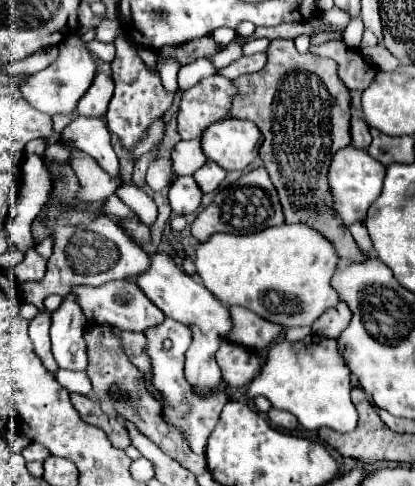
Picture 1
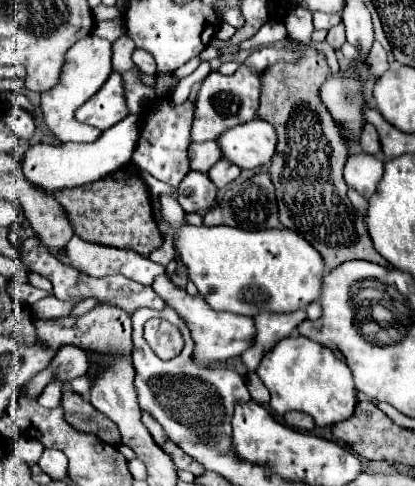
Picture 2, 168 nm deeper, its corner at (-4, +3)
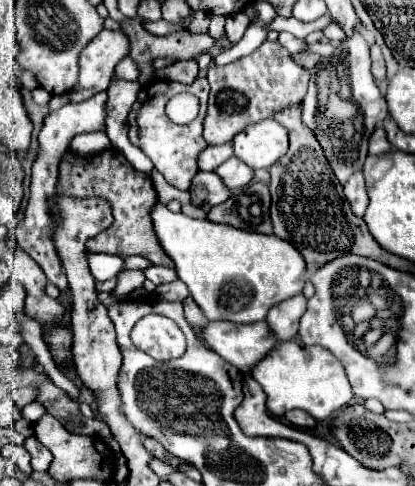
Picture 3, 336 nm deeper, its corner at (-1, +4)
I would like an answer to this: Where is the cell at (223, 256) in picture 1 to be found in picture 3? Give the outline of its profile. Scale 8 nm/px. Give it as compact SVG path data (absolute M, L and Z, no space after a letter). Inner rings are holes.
M155 204L153 224L157 238L167 252L167 256L175 262L179 278L187 284L191 298L203 310L205 318L211 322L227 320L237 324L253 324L265 320L265 314L275 304L299 294L305 286L305 262L303 256L289 244L279 240L277 236L265 236L257 232L245 232L227 224L215 224L211 220L197 220L185 214L175 214L163 204Z

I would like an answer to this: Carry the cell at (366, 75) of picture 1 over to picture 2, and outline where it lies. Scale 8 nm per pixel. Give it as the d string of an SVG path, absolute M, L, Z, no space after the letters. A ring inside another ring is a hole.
M342 23L336 25L336 27L332 27L332 29L328 31L326 43L328 43L334 51L338 51L338 49L346 43L346 37L344 37L344 25L342 25Z

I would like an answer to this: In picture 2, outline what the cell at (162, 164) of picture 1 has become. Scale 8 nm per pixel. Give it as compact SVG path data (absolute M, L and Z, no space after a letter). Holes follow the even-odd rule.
M170 95L164 97L158 105L148 105L142 119L142 133L136 145L132 159L144 171L148 171L158 181L164 181L172 187L178 187L180 181L190 171L188 165L188 145L190 145L190 123L194 117L194 103L184 103L174 107Z

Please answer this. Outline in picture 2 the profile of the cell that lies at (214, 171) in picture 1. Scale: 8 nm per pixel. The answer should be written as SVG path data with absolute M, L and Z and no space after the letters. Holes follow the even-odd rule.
M220 159L210 171L208 171L208 177L210 181L220 189L220 187L226 187L230 181L234 181L236 177L240 175L240 169L232 163L228 163L226 159Z

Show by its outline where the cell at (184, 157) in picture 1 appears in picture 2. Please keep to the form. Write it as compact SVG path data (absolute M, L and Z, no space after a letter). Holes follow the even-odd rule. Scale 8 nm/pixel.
M210 141L210 143L192 143L188 155L190 155L190 169L206 173L216 161L220 161L222 151L216 145L216 141Z

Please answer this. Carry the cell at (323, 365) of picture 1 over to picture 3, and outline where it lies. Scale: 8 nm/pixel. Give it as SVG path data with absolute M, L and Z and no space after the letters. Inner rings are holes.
M295 340L281 342L279 348L269 354L269 358L253 368L251 376L267 394L267 410L277 418L285 416L289 410L301 408L315 420L325 420L353 398L351 384L347 382L341 362L321 346L301 346Z

